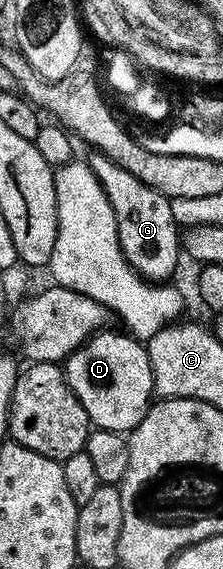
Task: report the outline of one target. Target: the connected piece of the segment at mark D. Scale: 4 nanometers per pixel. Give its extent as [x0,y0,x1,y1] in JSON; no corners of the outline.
[63,329,155,433]

